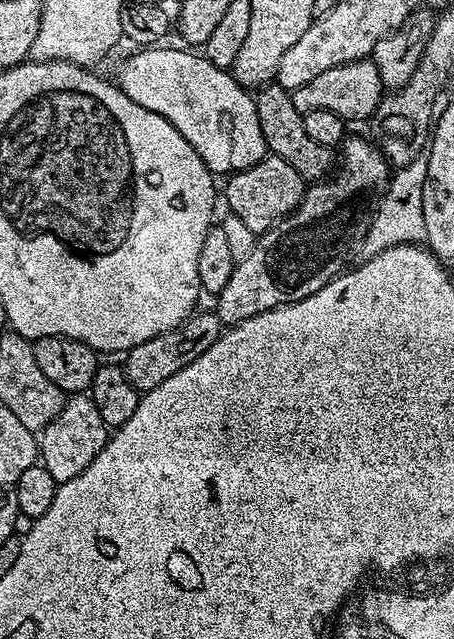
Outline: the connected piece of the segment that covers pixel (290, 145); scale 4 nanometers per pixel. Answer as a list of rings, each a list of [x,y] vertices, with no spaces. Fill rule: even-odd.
[[[269,83],[255,90],[254,96],[258,111],[258,127],[262,127],[262,139],[266,143],[268,153],[278,159],[286,159],[286,163],[290,163],[290,167],[294,167],[294,171],[298,171],[298,175],[306,183],[325,180],[334,169],[333,150],[322,147],[322,143],[306,135],[304,114],[294,107],[291,92],[281,85]]]

